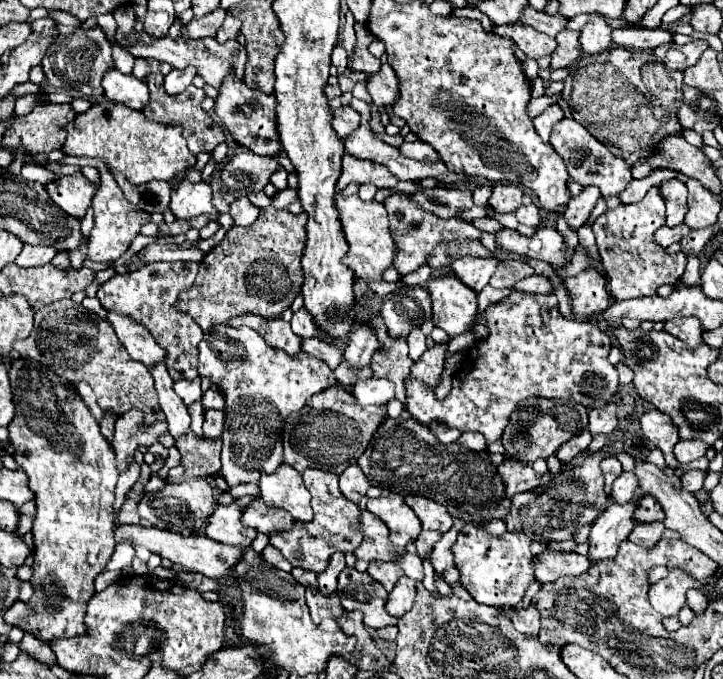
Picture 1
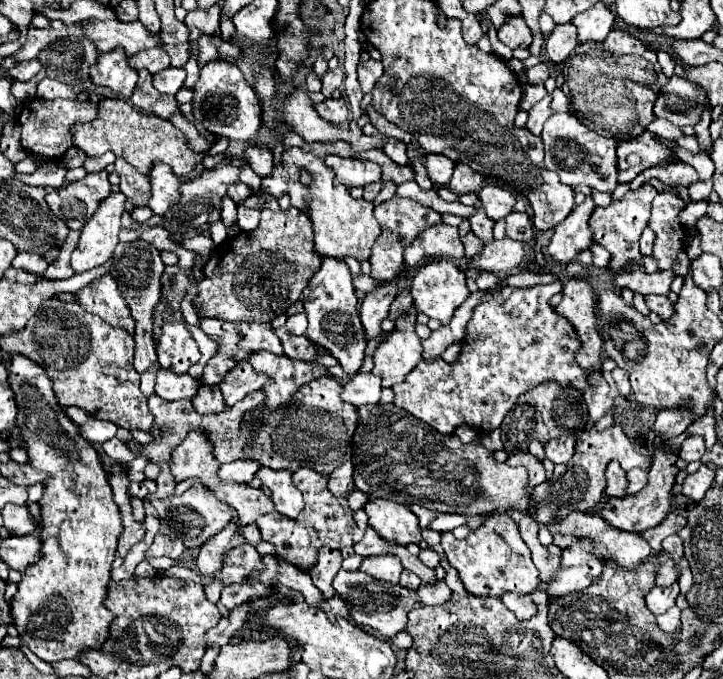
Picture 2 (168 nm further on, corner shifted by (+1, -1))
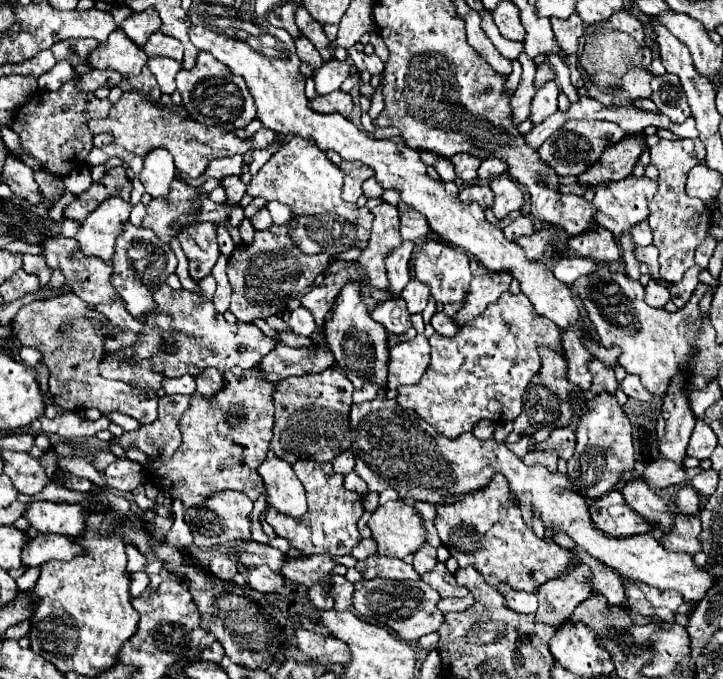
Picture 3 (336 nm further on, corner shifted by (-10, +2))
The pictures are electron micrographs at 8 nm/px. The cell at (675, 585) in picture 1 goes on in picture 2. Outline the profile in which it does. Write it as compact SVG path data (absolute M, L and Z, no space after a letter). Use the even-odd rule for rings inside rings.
M673 583L673 585L669 585L669 587L653 587L653 589L647 593L645 601L647 601L647 607L651 609L653 615L661 615L661 613L665 613L669 607L675 605L677 595L679 595L679 585Z

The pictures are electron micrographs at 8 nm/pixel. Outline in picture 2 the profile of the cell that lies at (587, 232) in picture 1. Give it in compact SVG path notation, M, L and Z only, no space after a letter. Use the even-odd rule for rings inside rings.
M593 241L589 251L593 253L593 267L597 267L597 269L607 267L607 263L609 263L609 253L605 253L605 249L603 249L601 245L597 245L597 243Z

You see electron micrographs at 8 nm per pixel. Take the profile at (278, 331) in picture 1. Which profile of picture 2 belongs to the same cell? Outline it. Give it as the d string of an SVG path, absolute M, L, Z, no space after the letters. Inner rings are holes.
M201 319L201 329L207 335L217 335L221 337L221 351L215 353L215 357L211 357L205 365L203 371L203 383L205 385L217 385L221 381L221 375L225 375L225 371L233 369L249 351L269 351L273 355L283 355L283 345L279 341L279 337L275 335L271 323L247 323L247 321L221 321L221 319Z

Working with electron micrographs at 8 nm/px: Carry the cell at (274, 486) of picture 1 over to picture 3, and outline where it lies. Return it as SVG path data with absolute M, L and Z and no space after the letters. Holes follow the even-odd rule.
M276 456L266 458L258 466L258 474L264 480L264 494L268 506L288 516L304 516L304 512L308 510L306 492L286 460Z

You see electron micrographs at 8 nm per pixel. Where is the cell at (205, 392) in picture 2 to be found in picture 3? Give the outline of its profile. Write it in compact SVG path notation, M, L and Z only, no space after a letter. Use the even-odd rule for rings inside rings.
M204 368L202 374L196 376L196 392L198 394L214 394L222 388L222 374L216 368Z

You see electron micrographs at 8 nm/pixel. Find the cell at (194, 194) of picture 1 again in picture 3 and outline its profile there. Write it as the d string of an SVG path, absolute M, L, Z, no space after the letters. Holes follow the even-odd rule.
M154 148L144 156L144 168L140 172L140 180L152 198L168 196L170 182L174 178L176 178L176 168L172 154L168 154L168 150Z

